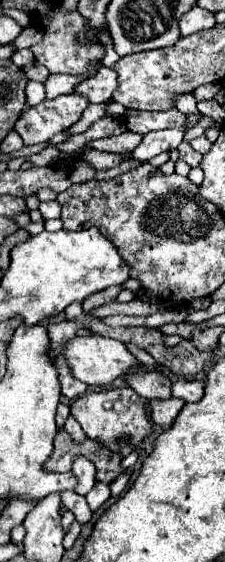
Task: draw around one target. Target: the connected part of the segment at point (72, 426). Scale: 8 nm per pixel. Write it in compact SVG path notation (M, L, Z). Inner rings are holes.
M67 418L65 420L65 426L63 426L65 430L67 430L67 434L75 440L75 442L83 442L87 436L85 436L85 432L81 430L81 426L79 426L79 422L75 420L75 418Z

